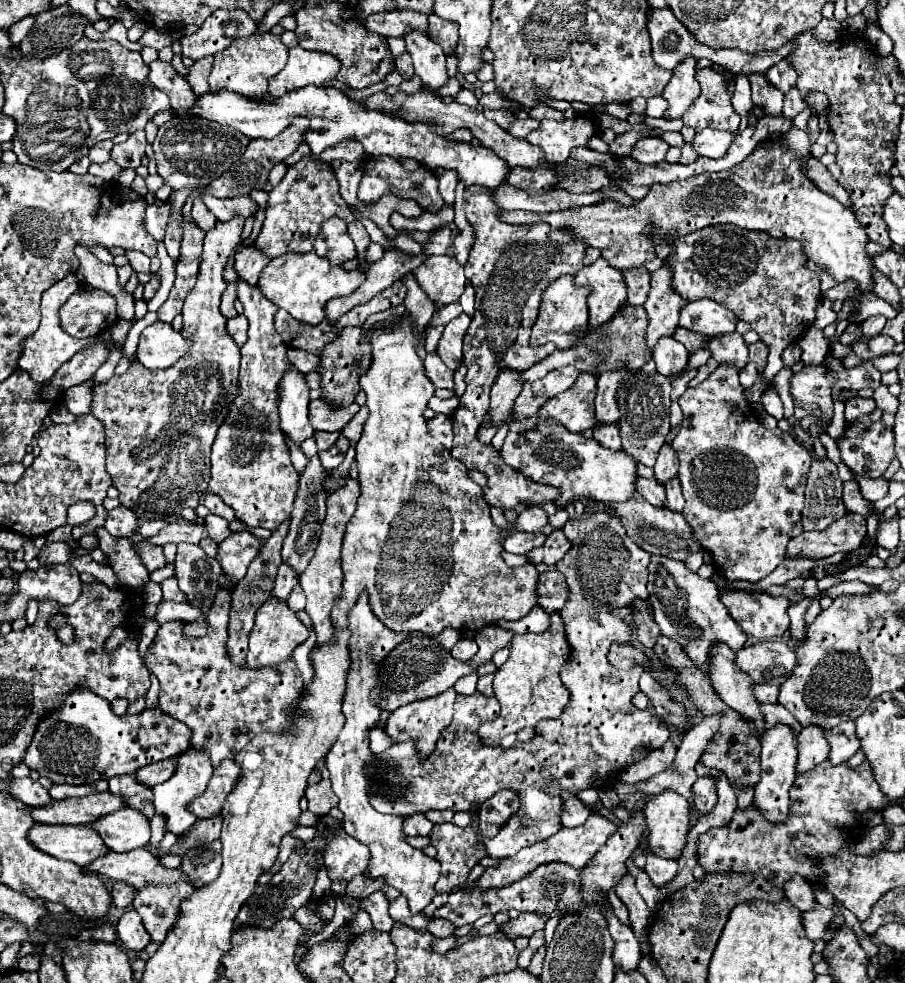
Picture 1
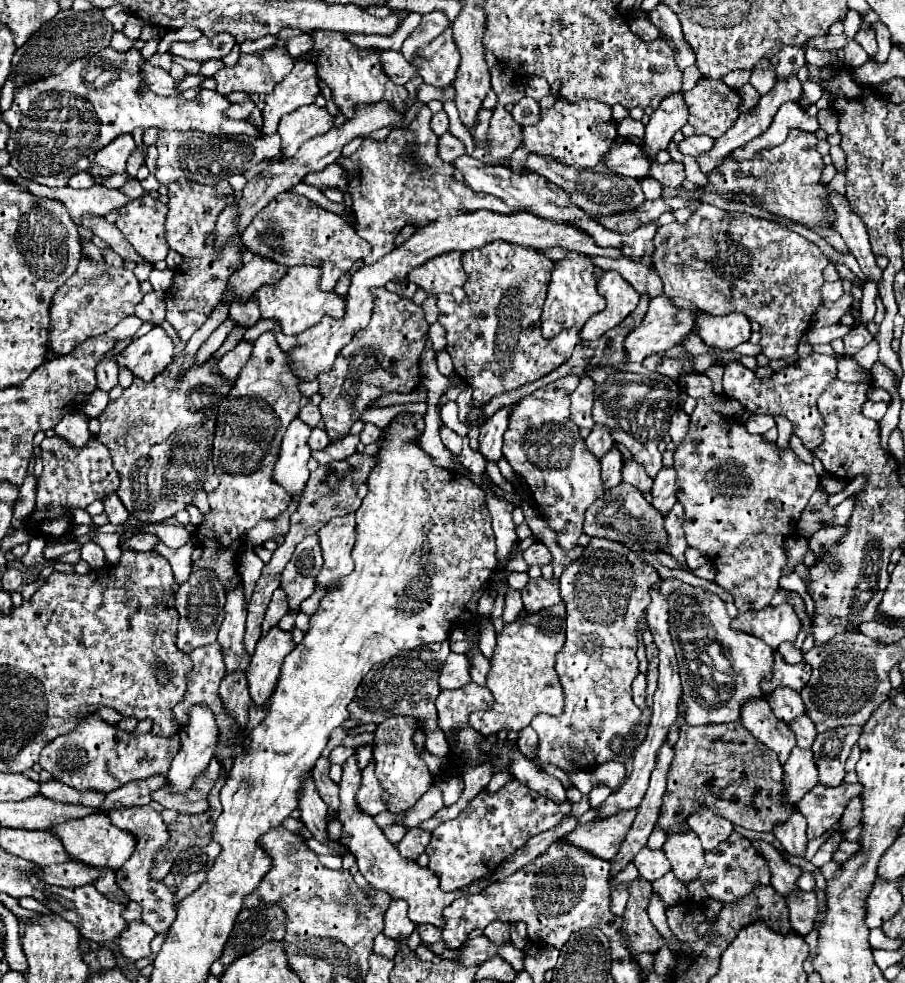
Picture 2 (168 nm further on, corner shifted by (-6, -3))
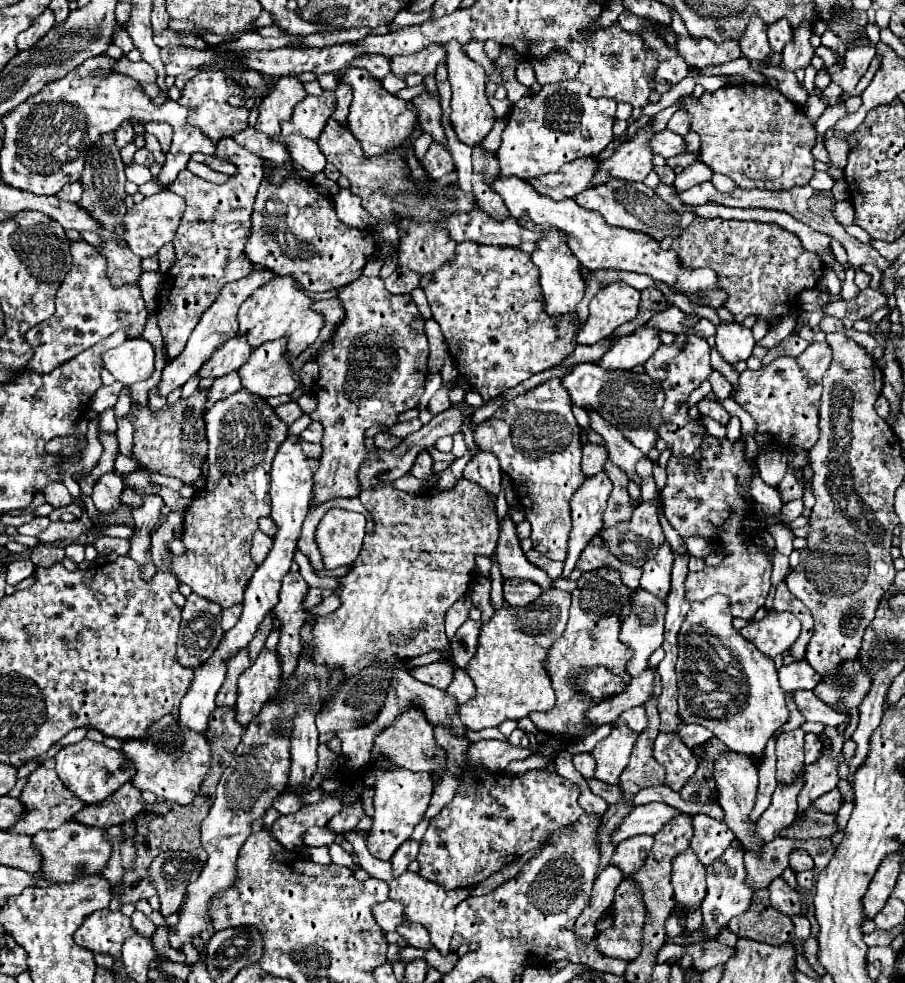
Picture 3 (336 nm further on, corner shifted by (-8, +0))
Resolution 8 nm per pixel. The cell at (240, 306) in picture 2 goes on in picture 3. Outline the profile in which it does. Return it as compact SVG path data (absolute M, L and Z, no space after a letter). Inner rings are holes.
M235 336L213 354L213 358L199 370L197 376L199 378L207 378L207 376L221 378L233 370L239 370L245 364L245 360L249 358L249 354L251 354L251 348L245 342L245 338Z

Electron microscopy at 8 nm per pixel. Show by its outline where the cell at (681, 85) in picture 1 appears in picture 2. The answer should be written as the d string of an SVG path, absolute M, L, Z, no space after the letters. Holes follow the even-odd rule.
M683 91L671 93L651 115L651 121L645 127L645 153L649 159L655 159L659 149L667 149L673 135L687 123L689 109L683 101Z

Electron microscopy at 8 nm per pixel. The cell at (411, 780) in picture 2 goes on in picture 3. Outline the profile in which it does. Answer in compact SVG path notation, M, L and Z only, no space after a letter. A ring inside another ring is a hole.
M375 770L375 814L373 826L367 832L367 846L369 852L379 858L379 860L389 860L391 854L405 842L409 840L413 828L421 822L429 800L433 792L433 784L429 778L429 772L409 772L409 770L393 770L393 772L383 772Z

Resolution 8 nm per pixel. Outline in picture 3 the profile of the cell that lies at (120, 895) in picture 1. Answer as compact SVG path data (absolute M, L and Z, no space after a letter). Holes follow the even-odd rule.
M133 912L131 920L133 920L133 928L135 928L141 936L151 938L151 936L155 934L155 930L157 930L157 926L155 926L143 912Z

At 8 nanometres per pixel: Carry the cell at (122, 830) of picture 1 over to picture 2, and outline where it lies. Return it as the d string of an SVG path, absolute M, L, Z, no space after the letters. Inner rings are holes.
M95 813L95 815L87 815L83 819L67 821L63 825L57 825L51 831L57 837L61 837L67 853L73 859L83 861L83 863L93 865L93 867L107 865L111 869L119 869L127 861L127 857L131 857L131 851L135 851L135 835L111 825L111 819L105 813Z

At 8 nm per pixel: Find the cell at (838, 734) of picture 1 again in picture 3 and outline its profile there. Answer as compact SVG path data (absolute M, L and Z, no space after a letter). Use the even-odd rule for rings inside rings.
M827 726L823 734L831 738L831 746L823 748L823 756L815 764L805 766L805 774L803 774L805 782L797 798L799 804L797 814L803 814L813 804L813 800L831 792L837 786L837 768L839 768L837 756L845 744L845 736L837 734L837 728L833 726Z

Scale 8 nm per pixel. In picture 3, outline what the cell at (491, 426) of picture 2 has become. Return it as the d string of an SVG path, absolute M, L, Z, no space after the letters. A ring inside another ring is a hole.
M477 452L477 456L465 466L463 478L469 478L471 482L477 482L481 488L487 490L489 496L497 498L501 490L501 470L495 454Z

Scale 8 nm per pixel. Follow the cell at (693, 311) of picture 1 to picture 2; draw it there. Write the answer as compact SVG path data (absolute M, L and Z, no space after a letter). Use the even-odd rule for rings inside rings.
M699 311L695 317L695 333L703 339L705 345L727 351L749 341L751 321L743 313L715 317Z

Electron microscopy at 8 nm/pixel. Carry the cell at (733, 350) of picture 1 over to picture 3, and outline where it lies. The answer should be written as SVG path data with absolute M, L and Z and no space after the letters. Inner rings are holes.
M827 342L809 344L803 350L803 354L795 358L781 356L771 364L763 366L763 370L745 370L739 378L739 392L735 396L735 402L753 416L757 424L757 434L771 436L773 442L781 444L783 448L797 446L803 450L811 450L819 438L821 378L829 368L829 364L831 350ZM783 394L785 394L785 410L777 410L781 406Z

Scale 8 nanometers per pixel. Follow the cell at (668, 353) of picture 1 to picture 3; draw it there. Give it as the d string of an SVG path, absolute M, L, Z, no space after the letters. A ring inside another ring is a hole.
M701 400L701 402L697 404L697 408L699 408L699 412L701 412L703 416L709 416L709 418L717 420L717 422L723 424L723 426L727 426L727 422L731 420L731 416L725 412L725 408L723 408L721 404L717 404L717 402Z

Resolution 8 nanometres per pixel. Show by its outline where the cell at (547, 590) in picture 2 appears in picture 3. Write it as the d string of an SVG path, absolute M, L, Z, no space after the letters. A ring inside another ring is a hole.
M503 578L503 600L509 606L527 606L541 594L541 588L527 580Z

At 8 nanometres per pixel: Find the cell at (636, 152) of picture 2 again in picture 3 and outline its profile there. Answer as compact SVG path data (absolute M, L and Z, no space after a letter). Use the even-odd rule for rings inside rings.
M577 158L577 162L569 162L557 174L547 174L545 178L527 178L527 182L541 194L563 200L575 198L579 192L587 190L593 174L597 172L597 162L593 158Z

